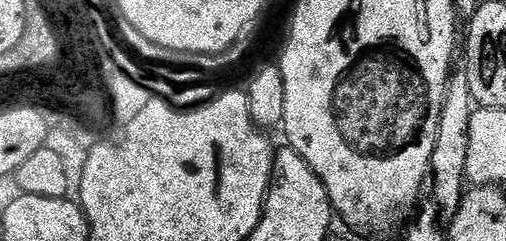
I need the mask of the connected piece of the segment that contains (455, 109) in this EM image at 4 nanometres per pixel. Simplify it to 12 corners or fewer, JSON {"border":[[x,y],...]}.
{"border":[[464,71],[451,72],[432,147],[439,222],[456,219],[468,178],[476,106]]}

